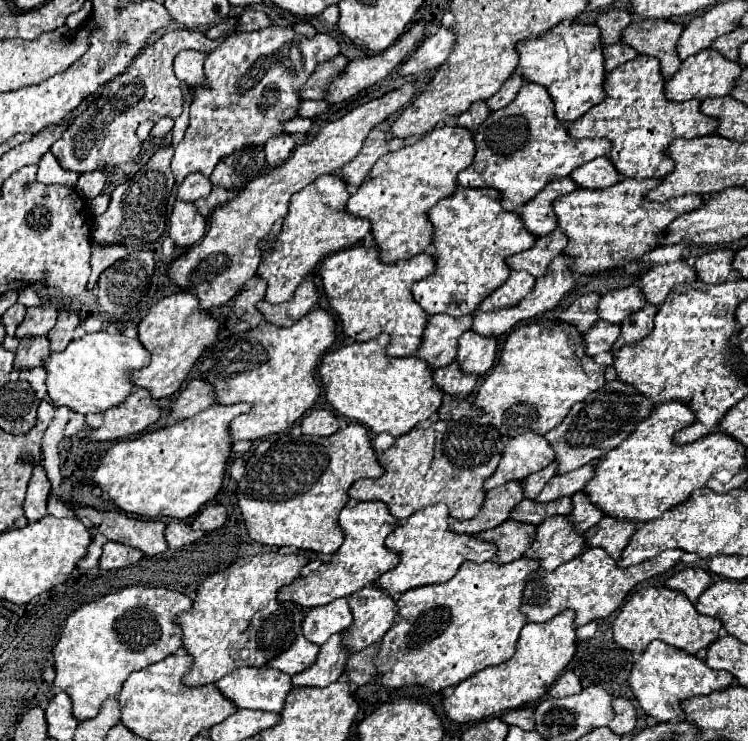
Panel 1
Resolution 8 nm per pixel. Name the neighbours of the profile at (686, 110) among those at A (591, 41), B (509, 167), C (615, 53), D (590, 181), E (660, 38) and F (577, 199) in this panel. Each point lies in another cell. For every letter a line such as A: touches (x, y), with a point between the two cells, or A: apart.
A: touches (593, 105)
B: touches (589, 138)
C: touches (622, 63)
D: touches (614, 166)
E: touches (658, 63)
F: touches (641, 177)

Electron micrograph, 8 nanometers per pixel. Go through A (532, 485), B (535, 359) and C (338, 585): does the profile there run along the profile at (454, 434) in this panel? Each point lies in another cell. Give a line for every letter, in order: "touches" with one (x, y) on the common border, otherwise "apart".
A: apart
B: touches (497, 431)
C: touches (383, 504)

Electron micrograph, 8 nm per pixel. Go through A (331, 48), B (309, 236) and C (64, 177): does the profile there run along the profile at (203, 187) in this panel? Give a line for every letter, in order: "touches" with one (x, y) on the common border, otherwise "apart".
A: touches (194, 172)
B: apart
C: apart

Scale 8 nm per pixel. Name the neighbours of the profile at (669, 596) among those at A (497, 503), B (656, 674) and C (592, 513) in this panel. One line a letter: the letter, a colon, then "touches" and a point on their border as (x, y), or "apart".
A: apart
B: touches (669, 645)
C: apart

